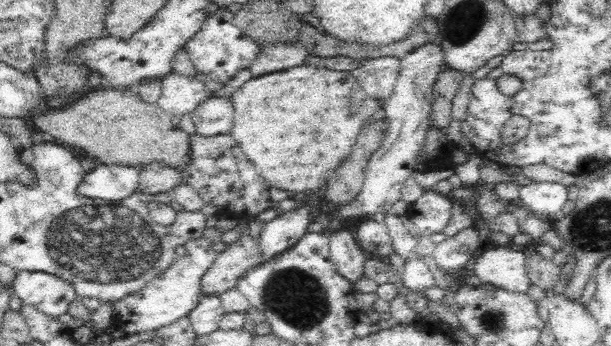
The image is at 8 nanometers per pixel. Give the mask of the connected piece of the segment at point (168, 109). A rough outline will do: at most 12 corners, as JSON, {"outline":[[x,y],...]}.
{"outline":[[171,71],[156,102],[181,117],[208,98],[207,80]]}

